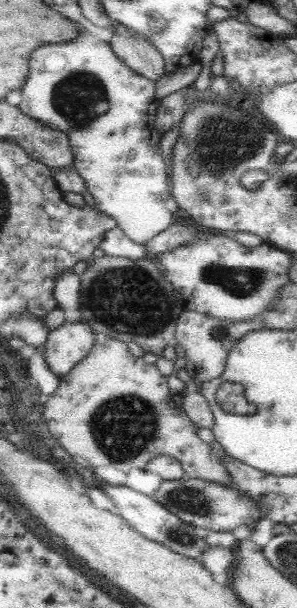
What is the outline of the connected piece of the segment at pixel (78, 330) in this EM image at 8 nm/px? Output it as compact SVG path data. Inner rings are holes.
M83 321L63 322L59 327L49 330L42 347L49 371L58 376L69 372L87 355L96 337L92 329Z

